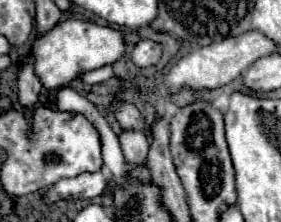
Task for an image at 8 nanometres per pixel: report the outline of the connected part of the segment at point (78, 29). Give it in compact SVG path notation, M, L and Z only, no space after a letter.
M66 19L40 39L34 39L30 49L36 55L34 71L36 75L40 75L42 85L50 91L56 91L68 85L72 79L78 79L84 71L114 65L118 59L122 59L126 51L126 41L120 29L112 29L108 25L98 25L82 19Z

